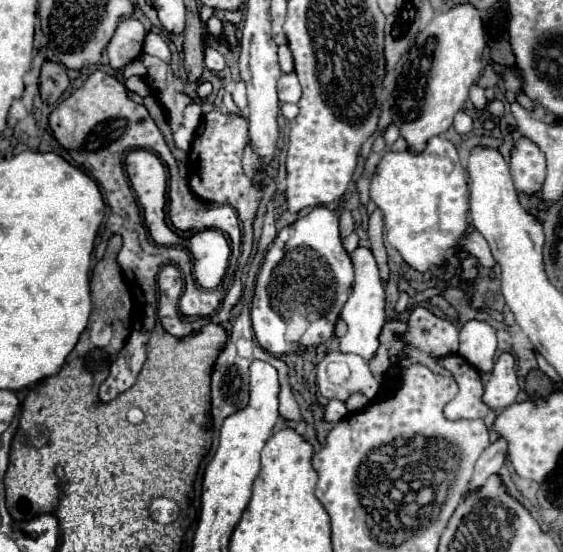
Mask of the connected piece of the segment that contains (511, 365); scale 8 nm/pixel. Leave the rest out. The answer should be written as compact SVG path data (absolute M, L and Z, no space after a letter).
M501 353L495 361L495 369L485 385L483 401L493 409L505 409L515 403L519 395L519 379L515 373L515 357L511 353Z

